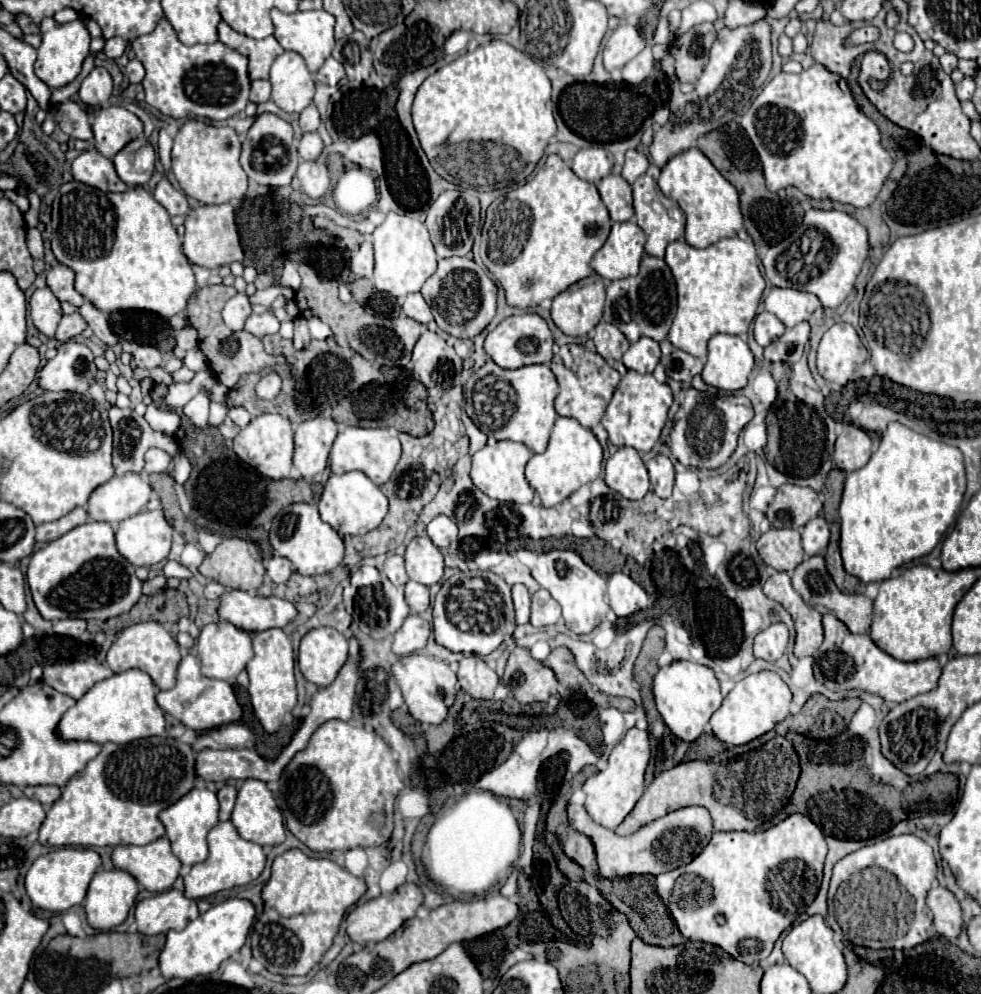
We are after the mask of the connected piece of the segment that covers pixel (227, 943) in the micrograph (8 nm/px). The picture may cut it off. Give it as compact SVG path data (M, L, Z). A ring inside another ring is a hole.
M230 898L224 900L218 906L212 906L208 912L200 914L196 920L192 920L184 930L170 930L166 934L166 946L160 954L160 972L166 978L194 978L202 974L216 972L218 966L240 952L240 948L246 944L250 926L256 918L256 908L250 900Z

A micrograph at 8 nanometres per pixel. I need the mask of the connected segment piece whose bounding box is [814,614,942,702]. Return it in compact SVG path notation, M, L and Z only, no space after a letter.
M824 614L824 642L814 654L814 676L826 688L838 690L868 690L882 696L886 702L906 702L918 694L930 692L938 686L942 676L942 664L936 656L918 662L900 662L880 650L870 634L852 634L844 622L834 614Z

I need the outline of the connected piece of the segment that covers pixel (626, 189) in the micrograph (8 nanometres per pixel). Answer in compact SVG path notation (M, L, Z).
M610 174L598 182L598 192L610 212L610 218L614 222L624 222L634 218L634 206L632 206L632 186L616 174Z

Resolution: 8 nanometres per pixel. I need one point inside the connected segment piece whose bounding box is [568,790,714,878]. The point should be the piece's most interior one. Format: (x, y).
(657, 847)

